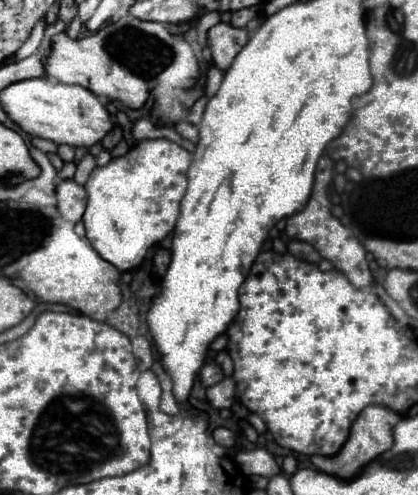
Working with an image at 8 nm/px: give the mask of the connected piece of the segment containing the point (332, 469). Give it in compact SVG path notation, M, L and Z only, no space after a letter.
M368 405L360 411L360 415L356 417L356 421L352 423L352 429L350 429L350 435L346 439L346 443L342 445L342 449L336 453L336 455L330 455L330 457L324 457L324 455L314 455L312 457L312 463L316 469L324 471L324 473L332 473L332 475L338 475L338 477L344 477L344 479L350 479L354 475L360 473L362 465L366 465L370 459L374 459L376 455L384 453L386 449L390 449L392 445L392 427L400 421L402 417L384 407L384 405Z

